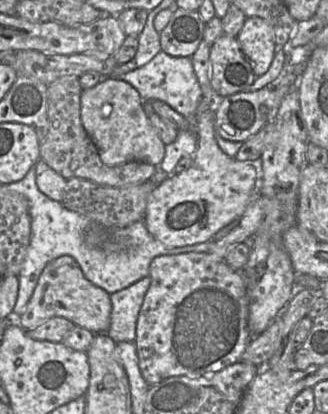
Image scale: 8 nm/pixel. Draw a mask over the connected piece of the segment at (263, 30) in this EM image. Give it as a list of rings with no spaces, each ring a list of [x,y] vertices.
[[[246,17],[236,38],[251,65],[253,73],[257,77],[265,74],[277,49],[271,26],[260,17]]]

